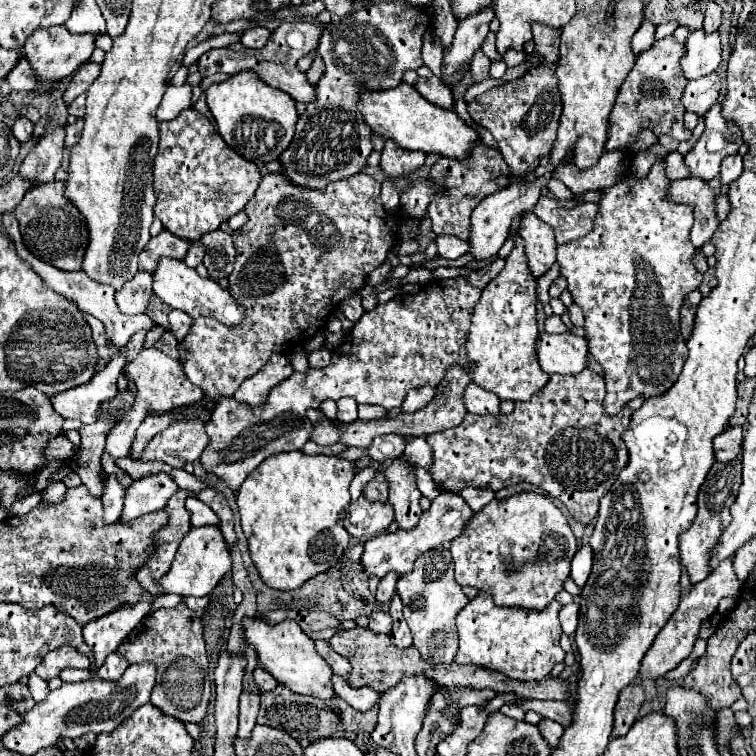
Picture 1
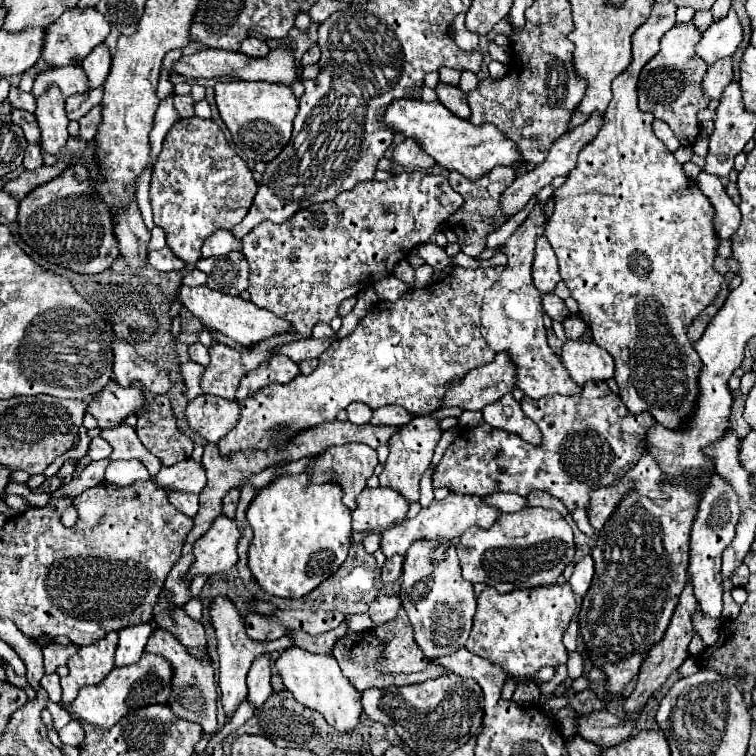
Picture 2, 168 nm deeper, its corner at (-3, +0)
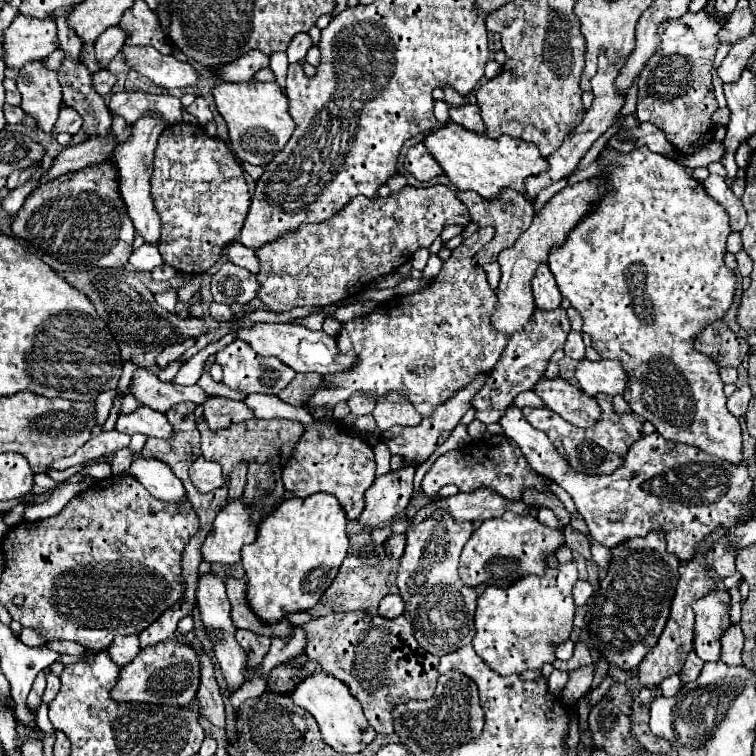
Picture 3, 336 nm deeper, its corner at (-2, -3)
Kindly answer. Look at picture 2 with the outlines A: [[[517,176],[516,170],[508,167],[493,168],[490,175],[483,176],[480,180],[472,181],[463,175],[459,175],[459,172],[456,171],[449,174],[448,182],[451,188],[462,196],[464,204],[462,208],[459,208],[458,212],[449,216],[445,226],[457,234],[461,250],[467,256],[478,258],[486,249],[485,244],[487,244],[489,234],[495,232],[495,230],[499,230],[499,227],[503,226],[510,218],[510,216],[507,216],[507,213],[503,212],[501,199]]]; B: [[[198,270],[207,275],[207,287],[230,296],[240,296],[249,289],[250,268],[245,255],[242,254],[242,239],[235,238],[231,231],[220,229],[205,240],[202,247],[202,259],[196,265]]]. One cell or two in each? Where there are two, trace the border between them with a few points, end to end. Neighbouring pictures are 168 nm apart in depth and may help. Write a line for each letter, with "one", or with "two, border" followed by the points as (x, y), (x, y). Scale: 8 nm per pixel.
A: one
B: two, border (241, 251), (234, 250), (228, 254), (202, 258)

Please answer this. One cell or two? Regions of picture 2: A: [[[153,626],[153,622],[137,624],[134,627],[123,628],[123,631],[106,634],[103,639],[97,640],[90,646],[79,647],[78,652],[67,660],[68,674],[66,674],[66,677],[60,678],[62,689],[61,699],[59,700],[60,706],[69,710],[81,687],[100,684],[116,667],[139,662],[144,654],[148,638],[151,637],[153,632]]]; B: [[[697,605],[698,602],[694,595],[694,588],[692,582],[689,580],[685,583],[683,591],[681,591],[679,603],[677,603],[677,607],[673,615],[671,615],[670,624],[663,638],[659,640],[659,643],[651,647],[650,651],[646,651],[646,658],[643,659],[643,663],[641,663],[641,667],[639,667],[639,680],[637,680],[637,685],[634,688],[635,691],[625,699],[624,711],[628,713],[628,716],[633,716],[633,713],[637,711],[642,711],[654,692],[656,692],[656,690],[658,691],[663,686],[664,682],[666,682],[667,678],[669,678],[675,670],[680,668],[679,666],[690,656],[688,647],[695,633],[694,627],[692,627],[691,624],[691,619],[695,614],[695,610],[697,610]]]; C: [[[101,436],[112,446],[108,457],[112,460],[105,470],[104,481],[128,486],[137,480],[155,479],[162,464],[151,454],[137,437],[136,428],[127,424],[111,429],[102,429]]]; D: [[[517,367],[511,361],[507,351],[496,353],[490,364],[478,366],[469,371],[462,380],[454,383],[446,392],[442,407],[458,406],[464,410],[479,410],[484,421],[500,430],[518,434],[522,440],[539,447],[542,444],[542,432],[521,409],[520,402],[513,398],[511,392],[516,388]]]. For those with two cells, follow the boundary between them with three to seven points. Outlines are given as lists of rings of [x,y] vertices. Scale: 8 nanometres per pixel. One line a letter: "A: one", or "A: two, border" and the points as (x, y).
A: two, border (118, 632), (113, 657), (116, 666)
B: one
C: two, border (112, 461), (115, 459), (136, 458), (142, 463), (151, 478)
D: two, border (510, 393), (506, 393), (479, 410)

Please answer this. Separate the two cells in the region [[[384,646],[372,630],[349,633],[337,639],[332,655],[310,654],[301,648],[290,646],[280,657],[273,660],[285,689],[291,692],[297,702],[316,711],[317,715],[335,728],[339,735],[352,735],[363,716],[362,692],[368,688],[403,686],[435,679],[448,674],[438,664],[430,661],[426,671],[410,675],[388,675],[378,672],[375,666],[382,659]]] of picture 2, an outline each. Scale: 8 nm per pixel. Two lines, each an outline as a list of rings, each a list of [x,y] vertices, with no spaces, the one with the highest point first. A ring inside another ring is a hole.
[[[372,630],[366,632],[349,633],[344,637],[337,639],[334,644],[332,655],[337,659],[339,666],[351,684],[355,685],[358,692],[363,692],[368,688],[388,688],[389,686],[403,686],[423,682],[424,680],[435,679],[436,677],[448,674],[446,669],[442,669],[438,664],[430,661],[426,671],[413,673],[410,675],[388,675],[387,673],[378,672],[375,666],[382,659],[384,646],[375,636]]]
[[[290,646],[273,660],[285,689],[297,702],[316,711],[317,715],[335,728],[339,735],[352,735],[363,716],[362,692],[343,675],[337,659],[330,654],[310,654],[301,648]]]

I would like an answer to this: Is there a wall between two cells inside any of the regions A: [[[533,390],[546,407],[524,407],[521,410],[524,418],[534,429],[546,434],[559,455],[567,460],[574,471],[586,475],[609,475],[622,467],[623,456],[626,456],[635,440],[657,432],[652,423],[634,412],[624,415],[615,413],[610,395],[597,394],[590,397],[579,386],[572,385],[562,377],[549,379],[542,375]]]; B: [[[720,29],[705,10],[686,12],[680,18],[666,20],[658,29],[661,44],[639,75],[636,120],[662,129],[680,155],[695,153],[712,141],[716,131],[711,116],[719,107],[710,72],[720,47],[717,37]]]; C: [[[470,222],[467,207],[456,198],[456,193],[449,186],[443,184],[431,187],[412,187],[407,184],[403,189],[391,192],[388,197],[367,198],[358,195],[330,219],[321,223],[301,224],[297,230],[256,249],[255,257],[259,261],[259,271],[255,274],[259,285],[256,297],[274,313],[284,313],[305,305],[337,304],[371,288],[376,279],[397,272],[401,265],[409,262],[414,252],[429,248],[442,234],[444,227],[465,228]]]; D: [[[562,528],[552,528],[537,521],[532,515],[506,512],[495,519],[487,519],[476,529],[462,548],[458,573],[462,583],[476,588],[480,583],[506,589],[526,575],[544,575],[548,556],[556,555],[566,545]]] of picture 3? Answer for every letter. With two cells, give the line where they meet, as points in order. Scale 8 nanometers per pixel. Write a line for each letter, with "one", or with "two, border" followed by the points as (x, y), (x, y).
A: two, border (595, 397), (600, 407), (600, 416), (591, 426), (575, 426), (546, 407)
B: one
C: one
D: one

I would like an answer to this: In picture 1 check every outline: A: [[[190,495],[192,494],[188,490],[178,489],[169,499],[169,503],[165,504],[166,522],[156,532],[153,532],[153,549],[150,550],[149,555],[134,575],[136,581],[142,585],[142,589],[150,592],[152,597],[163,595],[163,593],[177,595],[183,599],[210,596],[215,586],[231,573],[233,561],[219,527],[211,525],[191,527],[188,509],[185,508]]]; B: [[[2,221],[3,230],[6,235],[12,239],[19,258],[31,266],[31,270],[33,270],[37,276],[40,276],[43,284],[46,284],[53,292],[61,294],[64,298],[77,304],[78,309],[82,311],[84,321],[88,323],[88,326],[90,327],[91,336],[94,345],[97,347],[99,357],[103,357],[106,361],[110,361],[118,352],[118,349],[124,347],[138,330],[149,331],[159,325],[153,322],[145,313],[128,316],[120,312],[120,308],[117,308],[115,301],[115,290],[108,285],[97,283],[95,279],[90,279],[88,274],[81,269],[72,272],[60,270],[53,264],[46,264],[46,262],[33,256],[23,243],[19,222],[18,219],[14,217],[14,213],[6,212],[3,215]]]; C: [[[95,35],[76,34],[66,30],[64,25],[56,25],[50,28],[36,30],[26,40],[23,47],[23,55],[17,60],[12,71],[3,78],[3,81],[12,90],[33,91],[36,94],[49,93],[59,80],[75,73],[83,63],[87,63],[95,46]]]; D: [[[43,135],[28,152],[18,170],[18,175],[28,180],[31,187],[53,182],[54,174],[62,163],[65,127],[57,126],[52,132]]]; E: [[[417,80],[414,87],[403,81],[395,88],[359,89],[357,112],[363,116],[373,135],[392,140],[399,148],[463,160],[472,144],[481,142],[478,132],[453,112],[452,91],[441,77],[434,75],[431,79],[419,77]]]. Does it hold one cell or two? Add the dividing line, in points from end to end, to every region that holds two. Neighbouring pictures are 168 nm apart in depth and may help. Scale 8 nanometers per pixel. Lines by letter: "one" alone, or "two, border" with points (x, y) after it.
A: two, border (190, 526), (177, 545), (168, 570), (155, 582), (163, 592)
B: two, border (83, 313), (91, 313), (103, 324), (105, 345), (117, 349)
C: two, border (23, 55), (35, 78), (33, 90)
D: one
E: two, border (413, 88), (431, 103), (439, 107), (452, 109)

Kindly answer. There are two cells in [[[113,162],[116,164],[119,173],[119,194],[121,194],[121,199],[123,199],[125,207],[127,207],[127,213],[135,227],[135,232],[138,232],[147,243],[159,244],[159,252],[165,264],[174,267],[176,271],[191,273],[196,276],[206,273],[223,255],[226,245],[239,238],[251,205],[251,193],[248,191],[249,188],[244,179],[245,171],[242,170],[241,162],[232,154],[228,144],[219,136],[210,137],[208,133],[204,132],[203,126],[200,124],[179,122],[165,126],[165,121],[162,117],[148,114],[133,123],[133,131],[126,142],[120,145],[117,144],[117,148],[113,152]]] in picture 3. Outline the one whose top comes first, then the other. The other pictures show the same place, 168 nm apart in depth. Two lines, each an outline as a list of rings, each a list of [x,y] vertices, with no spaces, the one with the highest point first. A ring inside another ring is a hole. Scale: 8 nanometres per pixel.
[[[148,114],[142,119],[133,123],[133,131],[126,142],[117,144],[113,152],[113,162],[116,164],[119,173],[119,194],[127,213],[132,220],[135,232],[138,232],[147,243],[159,244],[161,239],[161,223],[151,194],[151,176],[153,173],[152,161],[154,150],[160,138],[160,133],[165,128],[165,121],[159,115]]]
[[[167,124],[160,134],[151,176],[152,200],[161,223],[159,252],[165,264],[176,271],[201,275],[217,263],[226,245],[239,238],[251,205],[245,171],[228,144],[219,136],[210,137],[200,124]]]

